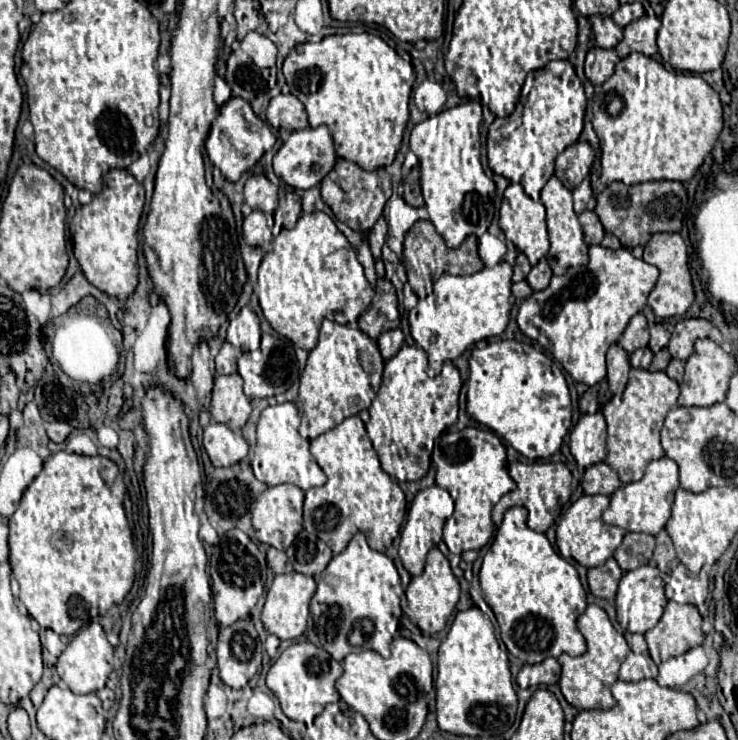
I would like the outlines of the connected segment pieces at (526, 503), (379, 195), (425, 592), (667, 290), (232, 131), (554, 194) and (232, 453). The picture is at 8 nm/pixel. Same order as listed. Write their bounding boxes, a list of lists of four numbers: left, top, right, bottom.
[[493,463,571,533],[321,159,391,233],[404,547,459,635],[643,233,695,317],[205,97,275,183],[541,177,589,275],[203,423,249,467]]

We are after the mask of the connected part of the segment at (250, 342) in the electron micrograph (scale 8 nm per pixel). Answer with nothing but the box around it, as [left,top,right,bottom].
[227,307,261,351]

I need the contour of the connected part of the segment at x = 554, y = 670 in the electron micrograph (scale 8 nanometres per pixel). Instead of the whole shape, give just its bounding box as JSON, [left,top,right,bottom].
[517,657,561,687]

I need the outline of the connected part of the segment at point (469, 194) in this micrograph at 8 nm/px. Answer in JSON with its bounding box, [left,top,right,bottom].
[411,101,495,249]

